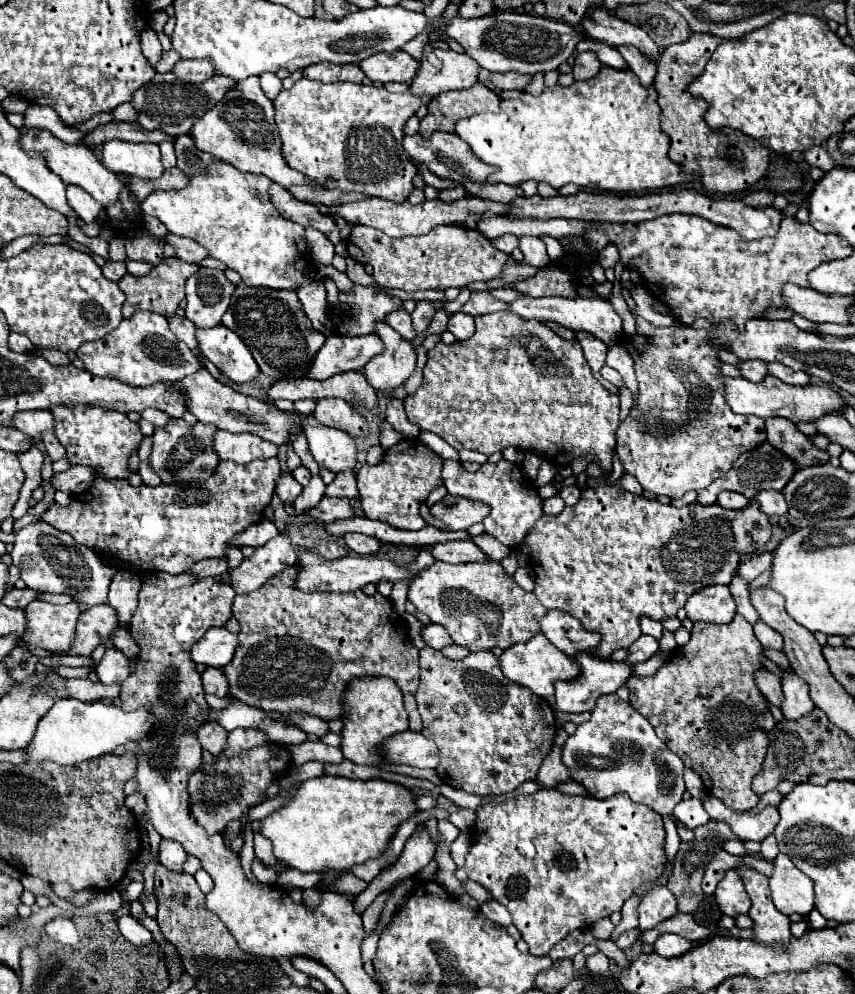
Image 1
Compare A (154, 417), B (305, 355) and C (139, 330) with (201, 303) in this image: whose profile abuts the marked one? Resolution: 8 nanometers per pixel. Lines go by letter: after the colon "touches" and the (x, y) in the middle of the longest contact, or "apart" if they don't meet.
A: apart
B: touches (230, 304)
C: apart

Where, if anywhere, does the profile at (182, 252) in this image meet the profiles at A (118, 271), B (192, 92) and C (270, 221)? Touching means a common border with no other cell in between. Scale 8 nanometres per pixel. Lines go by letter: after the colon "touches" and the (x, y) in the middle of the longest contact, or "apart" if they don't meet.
A: apart
B: apart
C: touches (193, 240)

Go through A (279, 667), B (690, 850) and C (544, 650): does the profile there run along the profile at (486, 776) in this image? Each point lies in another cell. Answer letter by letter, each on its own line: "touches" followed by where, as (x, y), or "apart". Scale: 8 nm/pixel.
A: touches (419, 671)
B: apart
C: touches (518, 682)

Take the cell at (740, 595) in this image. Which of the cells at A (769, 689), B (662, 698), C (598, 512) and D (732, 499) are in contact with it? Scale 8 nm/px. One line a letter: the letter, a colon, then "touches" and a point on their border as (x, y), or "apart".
A: apart
B: touches (744, 618)
C: touches (731, 578)
D: apart

